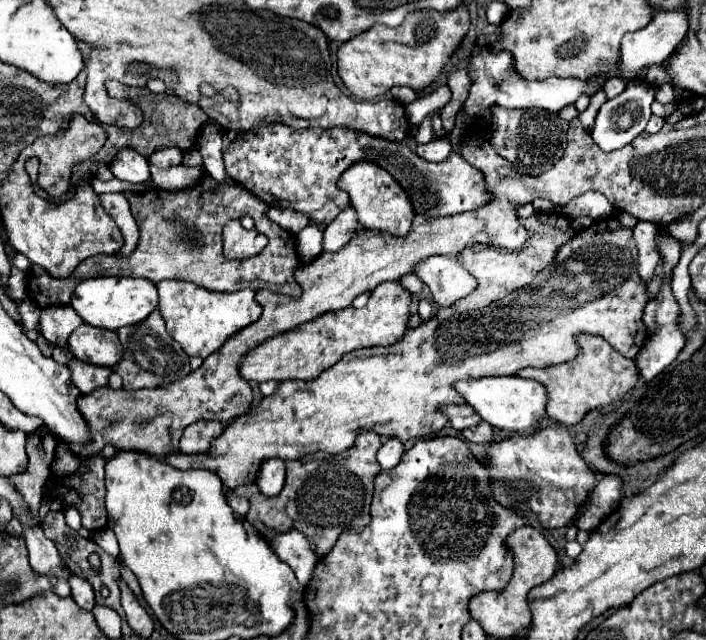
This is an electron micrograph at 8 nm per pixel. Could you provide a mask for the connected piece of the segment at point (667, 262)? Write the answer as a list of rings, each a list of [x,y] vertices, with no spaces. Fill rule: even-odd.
[[[662,231],[660,239],[658,239],[658,251],[660,251],[662,259],[664,259],[664,269],[666,269],[666,273],[668,273],[668,271],[678,263],[682,245],[680,245],[676,239],[668,237],[668,235]]]

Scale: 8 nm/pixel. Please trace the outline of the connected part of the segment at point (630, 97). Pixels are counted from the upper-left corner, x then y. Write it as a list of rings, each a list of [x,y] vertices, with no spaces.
[[[630,81],[626,85],[626,89],[614,97],[614,99],[608,99],[598,115],[596,115],[596,125],[592,129],[592,139],[596,141],[596,145],[602,149],[602,151],[614,151],[614,149],[620,149],[628,143],[632,143],[644,129],[646,129],[646,123],[650,119],[650,105],[654,101],[654,89],[652,85],[648,85],[646,81]]]

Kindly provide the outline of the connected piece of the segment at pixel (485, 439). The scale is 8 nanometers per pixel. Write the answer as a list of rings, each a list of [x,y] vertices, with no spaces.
[[[478,423],[470,429],[464,429],[462,431],[464,439],[470,441],[470,443],[480,443],[480,445],[490,445],[494,441],[494,431],[488,423]]]

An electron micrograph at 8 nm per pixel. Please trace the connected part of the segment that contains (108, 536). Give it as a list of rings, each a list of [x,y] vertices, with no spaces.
[[[110,527],[96,531],[96,535],[92,535],[92,539],[94,539],[106,553],[110,553],[112,557],[118,557],[118,553],[120,553],[120,551],[118,551],[118,541],[116,541],[116,537],[114,537],[114,533],[112,533]]]

